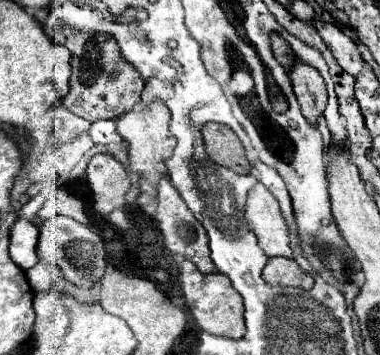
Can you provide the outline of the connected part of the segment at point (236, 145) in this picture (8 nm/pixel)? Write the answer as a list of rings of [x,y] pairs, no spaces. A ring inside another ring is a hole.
[[[206,124],[202,130],[204,142],[206,142],[206,154],[218,162],[220,166],[226,166],[238,174],[250,172],[250,162],[244,156],[244,146],[240,146],[240,138],[222,124]]]

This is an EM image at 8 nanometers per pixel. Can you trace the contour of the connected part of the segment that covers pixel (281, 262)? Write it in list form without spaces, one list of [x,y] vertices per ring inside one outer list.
[[[274,256],[268,260],[268,264],[264,266],[262,278],[270,284],[280,284],[280,286],[300,286],[300,288],[312,288],[314,278],[312,274],[304,272],[296,260],[292,258],[282,258],[282,256]]]

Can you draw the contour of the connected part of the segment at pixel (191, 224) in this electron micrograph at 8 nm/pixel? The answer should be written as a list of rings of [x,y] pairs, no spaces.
[[[162,174],[162,178],[158,180],[158,214],[156,214],[156,220],[158,220],[158,228],[164,236],[164,244],[170,252],[182,254],[184,258],[192,260],[202,274],[214,272],[206,232],[204,232],[202,224],[194,218],[194,214],[190,214],[190,210],[186,210],[186,202],[182,202],[182,196],[174,190],[174,186],[166,174]]]

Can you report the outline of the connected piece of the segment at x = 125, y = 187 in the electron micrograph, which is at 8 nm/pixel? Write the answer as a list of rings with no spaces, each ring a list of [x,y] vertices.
[[[96,154],[86,168],[88,186],[94,192],[94,208],[100,216],[108,218],[112,210],[124,206],[124,194],[130,190],[132,180],[126,168],[110,154]]]

